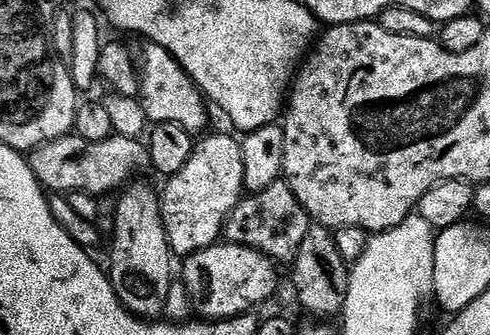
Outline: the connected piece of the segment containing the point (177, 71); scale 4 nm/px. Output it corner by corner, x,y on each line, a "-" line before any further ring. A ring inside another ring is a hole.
143,42
140,45
139,52
137,48
139,65
139,95
137,98
145,110
148,121
152,125
173,122
193,137
206,133
209,101
203,95
203,91
195,85
193,78
189,78
189,74
179,65
177,58
173,58
173,54
165,50
165,46
157,46
150,42

